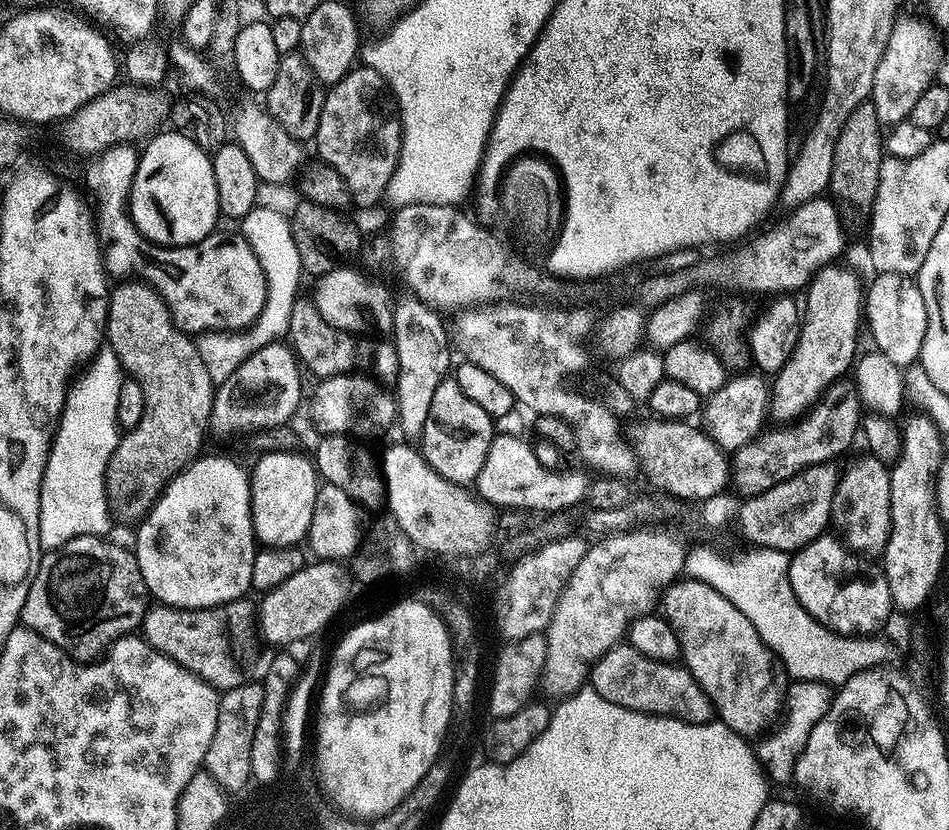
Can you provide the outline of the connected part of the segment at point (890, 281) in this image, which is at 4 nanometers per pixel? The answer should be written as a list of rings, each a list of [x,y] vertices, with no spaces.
[[[884,272],[873,275],[864,297],[866,328],[872,331],[875,351],[890,358],[901,370],[920,359],[922,342],[926,338],[926,302],[922,302],[922,290],[910,276],[898,276]]]

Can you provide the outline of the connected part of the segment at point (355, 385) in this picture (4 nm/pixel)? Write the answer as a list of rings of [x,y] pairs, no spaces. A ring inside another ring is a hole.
[[[345,374],[321,379],[312,392],[312,420],[324,434],[347,434],[352,438],[384,432],[398,420],[398,400],[371,375]]]

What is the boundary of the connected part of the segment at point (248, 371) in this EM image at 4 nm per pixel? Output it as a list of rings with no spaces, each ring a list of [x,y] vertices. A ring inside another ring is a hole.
[[[275,342],[254,350],[230,378],[215,385],[211,423],[226,432],[242,433],[287,425],[300,404],[300,372],[296,353],[287,343]]]

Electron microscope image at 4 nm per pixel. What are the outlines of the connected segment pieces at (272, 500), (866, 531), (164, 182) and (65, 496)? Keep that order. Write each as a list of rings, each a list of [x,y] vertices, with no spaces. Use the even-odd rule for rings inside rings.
[[[291,450],[265,452],[256,465],[251,465],[252,531],[257,541],[270,548],[291,548],[307,537],[310,514],[318,487],[315,463]]]
[[[861,454],[840,472],[840,481],[832,503],[831,523],[853,551],[880,554],[888,544],[890,532],[890,468],[878,458]],[[876,552],[876,553],[872,553]]]
[[[160,130],[143,145],[139,153],[138,170],[132,179],[132,195],[128,198],[128,211],[134,226],[152,244],[166,248],[181,248],[187,244],[196,244],[211,232],[217,231],[216,220],[221,219],[218,206],[218,185],[214,183],[214,166],[211,155],[203,152],[198,145],[190,142],[175,130]]]
[[[107,346],[101,348],[100,353],[97,351],[91,357],[92,365],[77,378],[76,385],[67,389],[58,416],[58,427],[51,437],[47,459],[43,462],[38,544],[44,550],[57,548],[70,542],[70,538],[79,536],[107,537],[112,528],[113,513],[104,479],[122,435],[122,429],[116,422],[122,369],[113,349]]]

